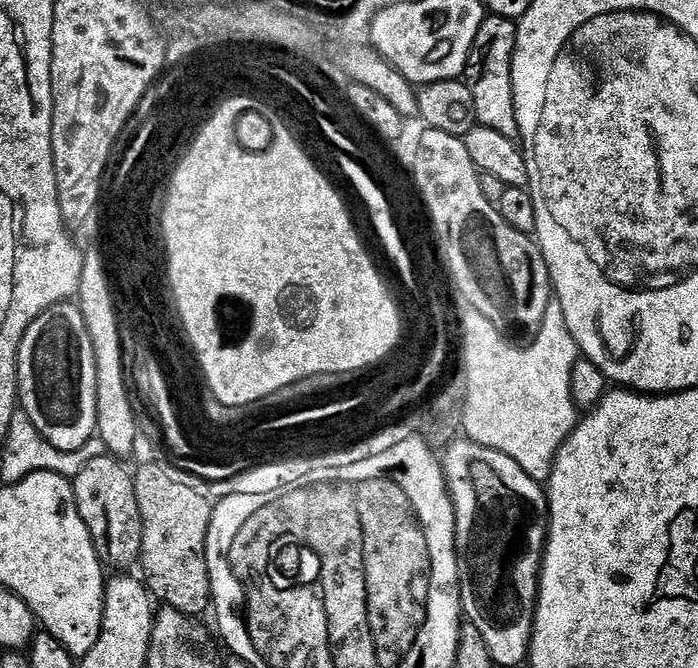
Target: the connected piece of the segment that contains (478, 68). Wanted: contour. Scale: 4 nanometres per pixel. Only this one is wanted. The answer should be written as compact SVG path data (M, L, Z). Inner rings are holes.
M487 15L475 35L474 46L467 58L464 80L474 95L477 123L502 136L517 141L520 127L514 114L512 58L517 44L517 23L504 16Z

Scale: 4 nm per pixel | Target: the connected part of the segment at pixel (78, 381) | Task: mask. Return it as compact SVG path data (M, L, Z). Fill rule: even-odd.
M76 302L50 306L26 330L16 354L19 407L58 450L78 450L97 435L96 359Z

